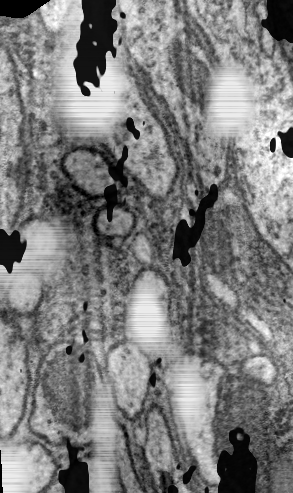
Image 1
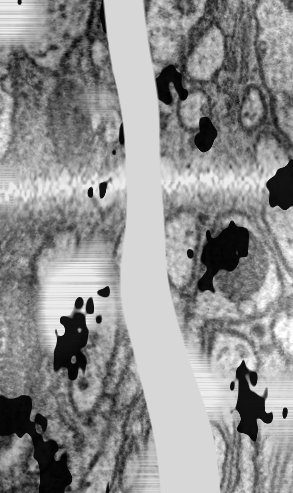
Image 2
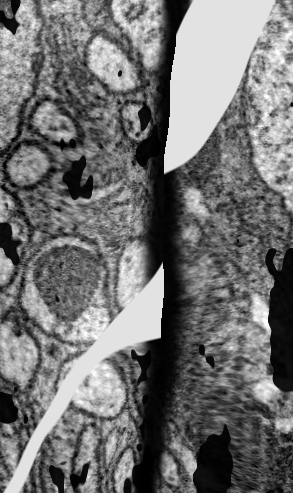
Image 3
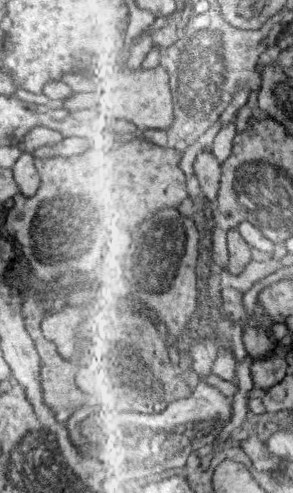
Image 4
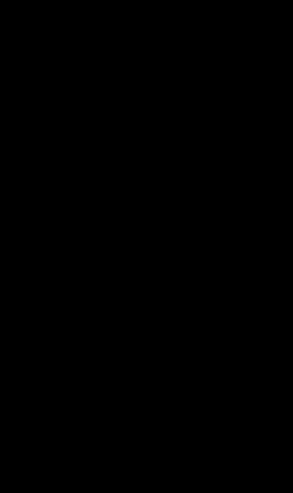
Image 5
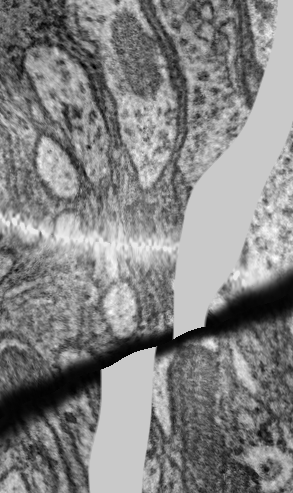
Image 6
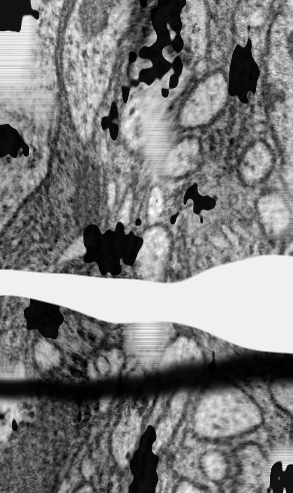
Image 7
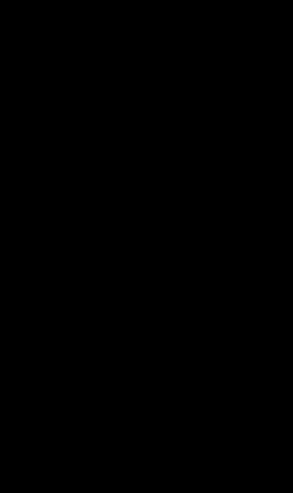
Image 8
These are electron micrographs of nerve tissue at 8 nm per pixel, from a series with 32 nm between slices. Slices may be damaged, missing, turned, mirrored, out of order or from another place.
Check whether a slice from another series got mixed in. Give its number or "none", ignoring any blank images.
4

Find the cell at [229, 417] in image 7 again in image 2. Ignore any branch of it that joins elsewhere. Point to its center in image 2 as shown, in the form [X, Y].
[231, 360]

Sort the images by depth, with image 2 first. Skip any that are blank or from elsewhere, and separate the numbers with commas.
2, 3, 6, 7, 1

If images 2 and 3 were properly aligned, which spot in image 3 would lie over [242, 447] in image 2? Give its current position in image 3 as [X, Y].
[95, 480]

